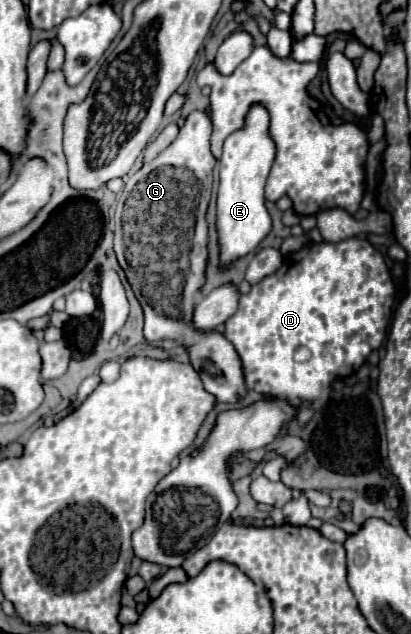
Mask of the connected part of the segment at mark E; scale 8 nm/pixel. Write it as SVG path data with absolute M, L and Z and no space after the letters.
M253 106L245 118L245 126L227 136L219 160L219 190L217 190L217 236L219 236L219 266L231 268L239 258L253 252L271 232L271 216L265 208L263 186L275 160L275 144L269 136L269 114L263 106Z

